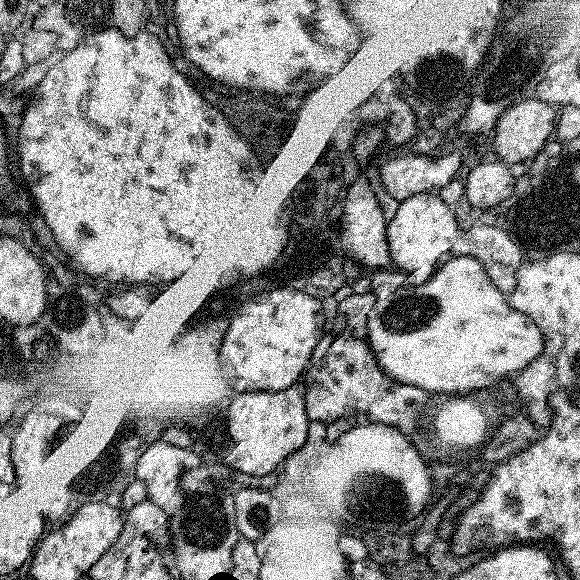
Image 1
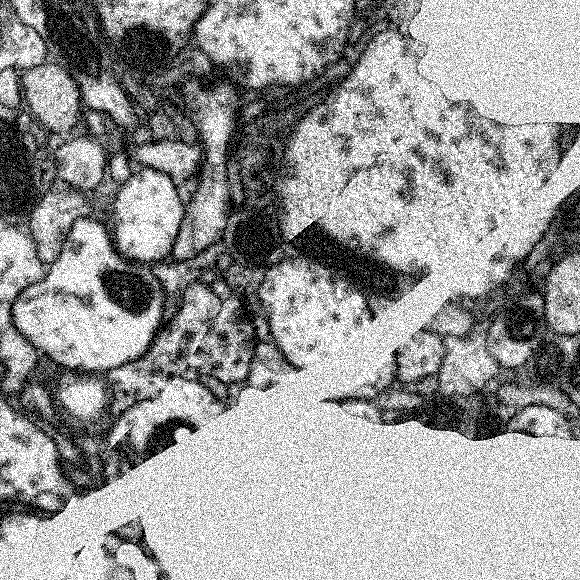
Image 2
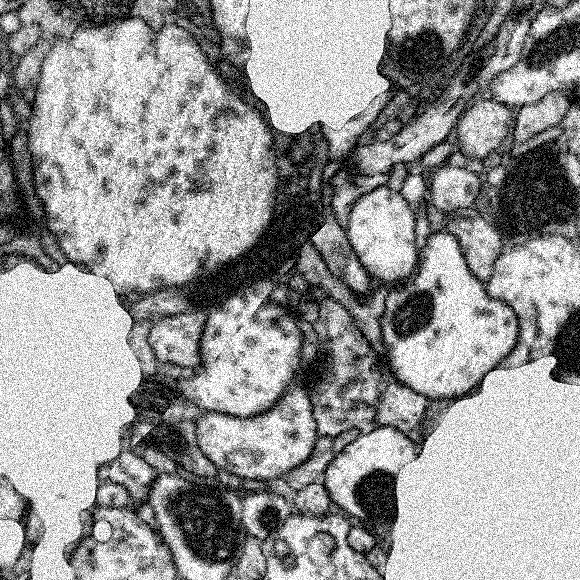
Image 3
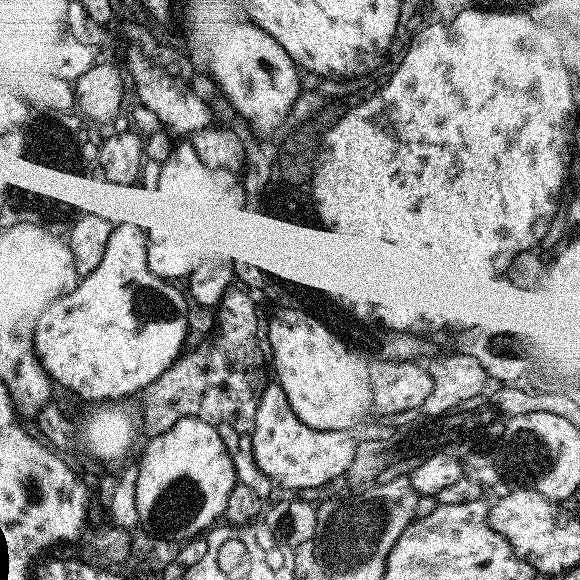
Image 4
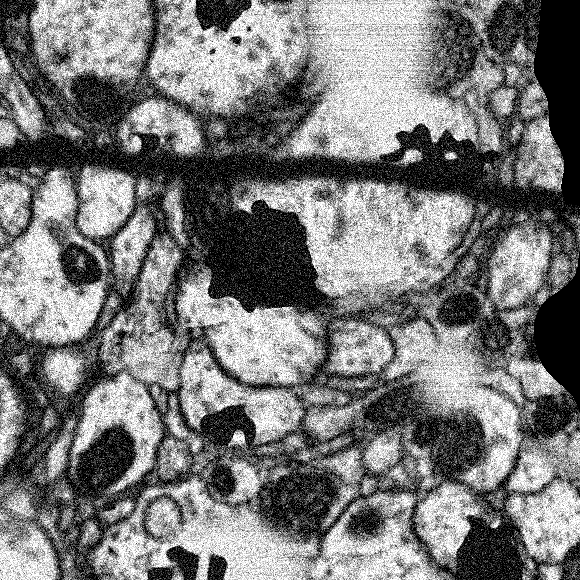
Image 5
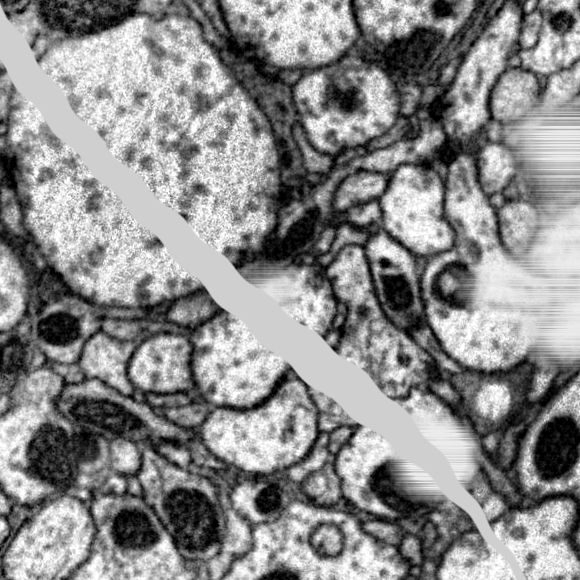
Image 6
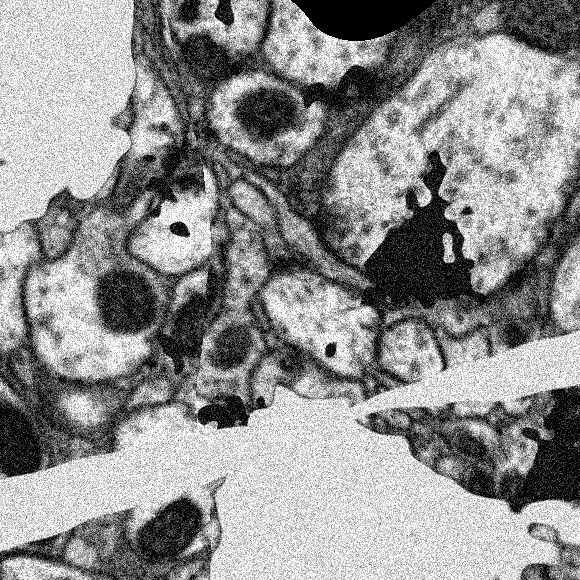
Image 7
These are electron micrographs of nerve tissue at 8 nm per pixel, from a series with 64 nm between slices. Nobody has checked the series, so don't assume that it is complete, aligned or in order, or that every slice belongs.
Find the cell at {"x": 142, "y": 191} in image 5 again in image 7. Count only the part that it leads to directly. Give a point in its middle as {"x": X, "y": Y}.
{"x": 218, "y": 364}

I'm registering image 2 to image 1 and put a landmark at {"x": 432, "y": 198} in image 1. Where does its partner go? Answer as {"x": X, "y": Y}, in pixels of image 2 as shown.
{"x": 142, "y": 177}

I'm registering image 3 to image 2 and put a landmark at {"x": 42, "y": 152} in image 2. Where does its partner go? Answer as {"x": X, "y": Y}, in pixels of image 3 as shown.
{"x": 489, "y": 181}

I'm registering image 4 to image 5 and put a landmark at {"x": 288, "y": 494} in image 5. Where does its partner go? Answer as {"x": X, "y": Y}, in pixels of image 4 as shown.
{"x": 342, "y": 524}

